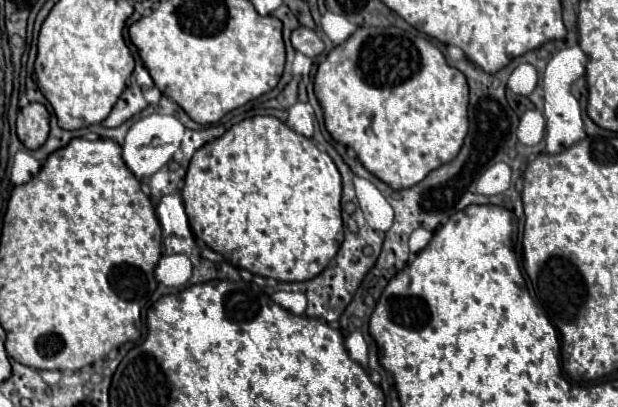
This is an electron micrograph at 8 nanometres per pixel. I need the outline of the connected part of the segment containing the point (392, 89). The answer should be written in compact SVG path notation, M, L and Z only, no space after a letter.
M359 27L343 45L335 47L327 57L325 61L319 63L317 67L317 73L315 73L315 79L313 79L313 85L315 85L315 97L319 99L319 105L325 113L325 129L329 131L329 135L341 143L341 145L347 145L351 149L355 149L359 161L363 163L363 167L373 173L377 179L381 179L383 183L387 183L389 187L393 189L407 189L407 187L413 187L417 185L419 181L423 181L427 177L427 173L431 173L433 169L437 169L439 165L443 163L449 163L457 157L461 145L463 145L463 139L467 135L467 129L469 129L469 121L467 121L467 105L469 105L469 87L467 87L467 79L461 71L457 71L455 67L449 67L443 53L431 43L427 41L425 37L421 35L413 35L413 33L407 33L399 27L387 27L387 29L371 29L371 27Z

